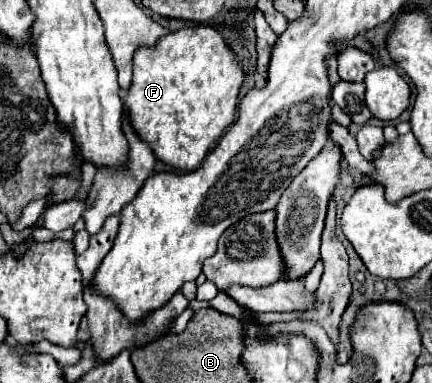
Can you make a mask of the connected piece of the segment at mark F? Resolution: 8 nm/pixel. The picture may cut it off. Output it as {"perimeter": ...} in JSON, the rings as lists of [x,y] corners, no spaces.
{"perimeter":[[[193,26],[169,32],[161,36],[155,46],[137,50],[133,58],[133,82],[123,96],[123,102],[129,110],[131,124],[139,136],[149,142],[157,158],[181,170],[195,170],[213,144],[217,144],[223,132],[233,124],[241,84],[243,68],[229,42],[213,26]]]}

